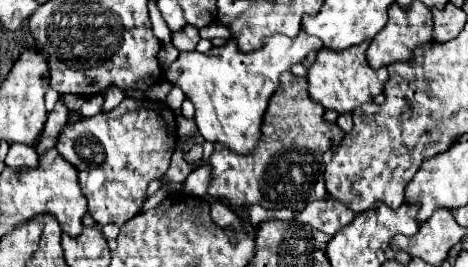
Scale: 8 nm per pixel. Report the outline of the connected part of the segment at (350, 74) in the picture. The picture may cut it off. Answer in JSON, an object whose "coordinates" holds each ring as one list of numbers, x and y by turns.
{"coordinates":[[371,40,349,48,347,52,327,52,325,48,319,50,317,62,309,68,309,96,313,102,321,104,325,110,335,110,337,114,353,112,365,102,371,102,377,94,383,92,383,76,379,70,373,70,365,58]]}

